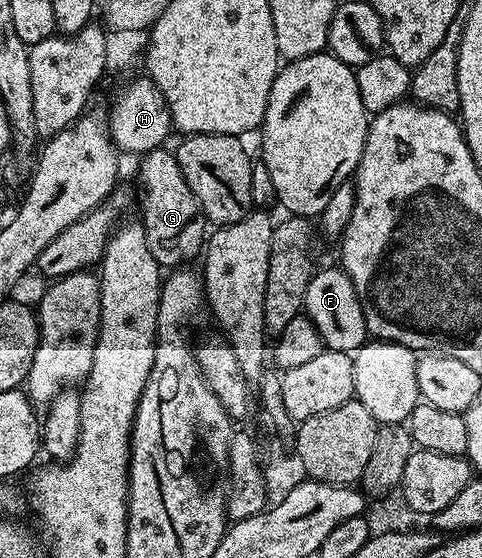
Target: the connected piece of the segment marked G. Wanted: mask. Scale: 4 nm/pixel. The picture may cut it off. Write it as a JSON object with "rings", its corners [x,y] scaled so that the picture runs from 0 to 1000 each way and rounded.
{"rings":[[[359,269],[305,271],[293,280],[286,306],[295,312],[295,387],[290,398],[299,425],[307,425],[307,446],[338,482],[369,482],[392,464],[409,466],[432,427],[432,394],[419,384],[407,346],[390,339],[382,310],[373,310],[369,280]]]}

